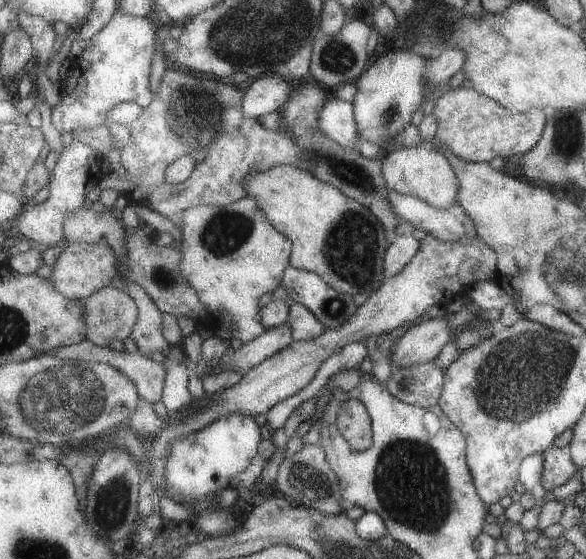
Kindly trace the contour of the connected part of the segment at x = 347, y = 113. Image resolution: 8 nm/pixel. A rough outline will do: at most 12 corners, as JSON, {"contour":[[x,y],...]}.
{"contour":[[334,97],[320,108],[317,126],[344,149],[366,159],[384,147],[359,139],[353,103]]}

